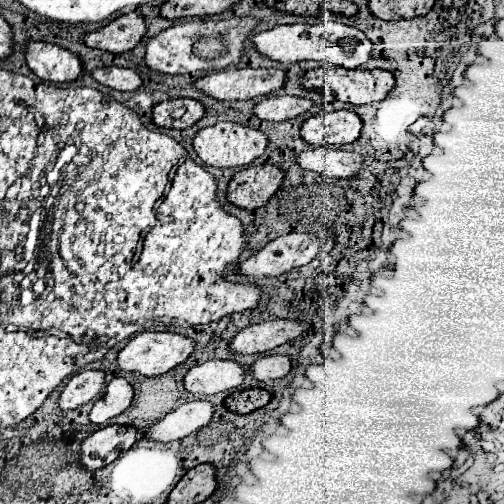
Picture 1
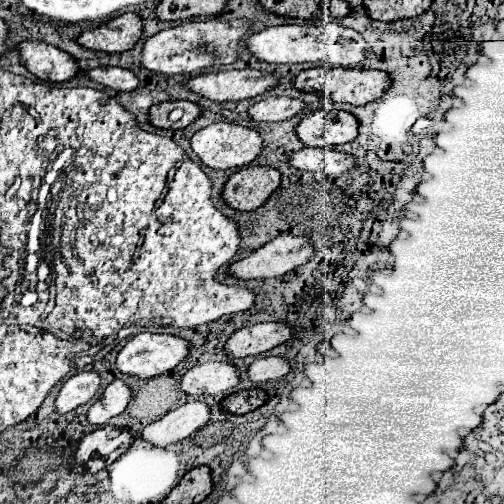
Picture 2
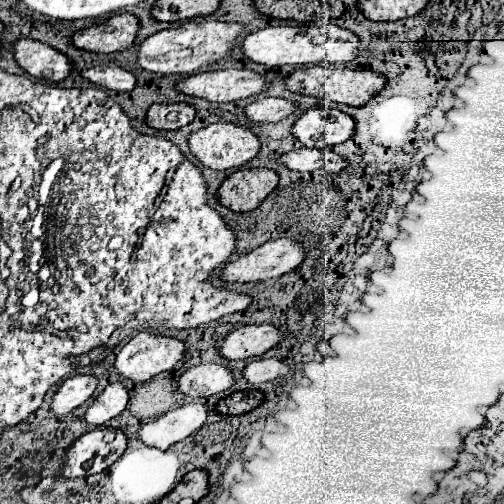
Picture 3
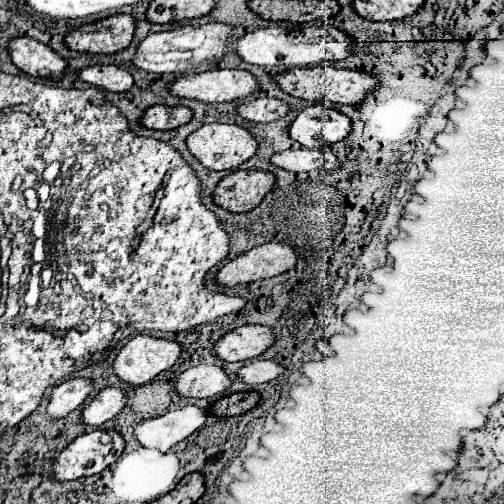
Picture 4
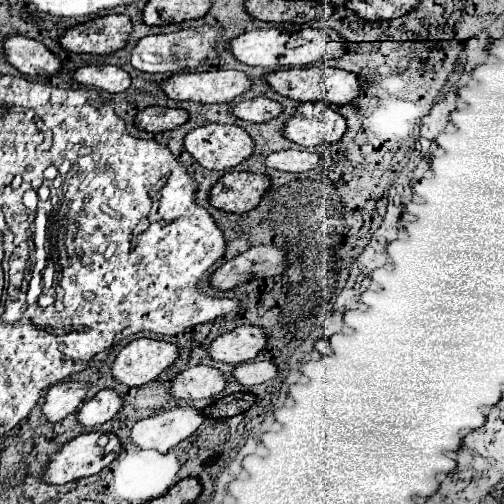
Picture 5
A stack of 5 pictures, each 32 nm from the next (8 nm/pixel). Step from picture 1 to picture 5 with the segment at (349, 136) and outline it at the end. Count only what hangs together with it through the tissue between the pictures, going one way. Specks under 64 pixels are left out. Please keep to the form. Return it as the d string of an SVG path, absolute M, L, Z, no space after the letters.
M304 102L298 106L298 112L288 120L288 124L284 128L284 136L304 148L314 148L314 146L318 148L318 146L338 142L346 130L348 130L346 118L332 108L326 108L324 102Z

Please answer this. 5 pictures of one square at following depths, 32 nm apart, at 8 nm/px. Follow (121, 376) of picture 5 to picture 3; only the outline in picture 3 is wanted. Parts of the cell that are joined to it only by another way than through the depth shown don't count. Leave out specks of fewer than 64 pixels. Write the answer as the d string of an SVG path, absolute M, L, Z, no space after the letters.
M140 332L118 352L114 366L124 378L146 382L156 374L172 370L184 358L184 352L186 344L178 338Z

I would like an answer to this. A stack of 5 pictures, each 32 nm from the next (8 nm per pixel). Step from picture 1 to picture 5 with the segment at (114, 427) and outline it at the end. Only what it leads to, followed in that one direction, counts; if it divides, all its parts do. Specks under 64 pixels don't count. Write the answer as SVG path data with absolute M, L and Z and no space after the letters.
M80 434L52 456L42 480L50 484L66 484L84 476L98 474L110 462L114 462L120 452L122 442L116 434Z

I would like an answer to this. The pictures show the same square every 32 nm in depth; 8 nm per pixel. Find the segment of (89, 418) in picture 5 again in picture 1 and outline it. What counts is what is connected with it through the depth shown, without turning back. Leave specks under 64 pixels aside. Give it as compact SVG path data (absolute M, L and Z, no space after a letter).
M114 378L106 386L106 394L92 406L90 420L98 426L108 424L108 420L122 414L134 398L134 388L126 378Z

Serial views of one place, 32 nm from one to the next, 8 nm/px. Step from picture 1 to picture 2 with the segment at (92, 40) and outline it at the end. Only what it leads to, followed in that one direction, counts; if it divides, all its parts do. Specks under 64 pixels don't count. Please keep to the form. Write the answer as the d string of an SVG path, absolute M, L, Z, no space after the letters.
M130 12L130 14L116 16L114 20L98 26L96 30L82 32L78 42L90 50L126 52L134 48L140 36L142 36L142 18Z

